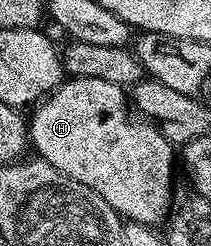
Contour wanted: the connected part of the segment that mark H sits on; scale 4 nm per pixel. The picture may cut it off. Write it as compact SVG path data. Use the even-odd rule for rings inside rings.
M69 76L35 106L34 112L36 114L30 117L30 145L33 150L36 148L40 152L37 154L43 160L49 161L55 169L62 171L70 179L90 187L90 191L102 195L102 199L106 199L106 203L110 203L113 211L119 213L125 222L156 227L164 216L169 216L173 208L174 146L151 120L140 115L132 117L133 110L130 108L125 86L103 79Z

